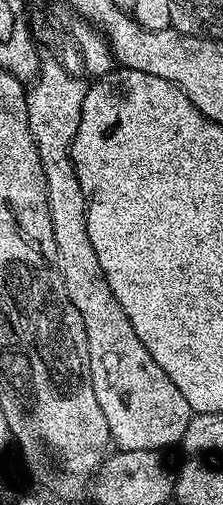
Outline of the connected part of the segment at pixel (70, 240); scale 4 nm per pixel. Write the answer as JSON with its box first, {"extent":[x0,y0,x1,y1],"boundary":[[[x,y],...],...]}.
{"extent":[26,60,194,452],"boundary":[[[44,60],[40,64],[40,74],[26,90],[30,132],[46,176],[56,266],[66,284],[66,296],[70,296],[84,321],[88,371],[92,373],[98,408],[102,408],[106,416],[109,439],[121,450],[164,452],[167,446],[175,442],[177,445],[183,439],[194,412],[190,404],[186,404],[186,396],[178,392],[174,380],[158,368],[154,356],[146,352],[146,344],[138,340],[138,332],[134,332],[134,324],[130,324],[130,316],[126,316],[122,304],[118,304],[118,296],[110,292],[106,272],[102,272],[94,244],[90,244],[88,209],[82,196],[82,184],[78,184],[78,172],[74,172],[72,163],[72,145],[82,120],[82,100],[86,100],[88,87],[89,83],[63,61]]]}

